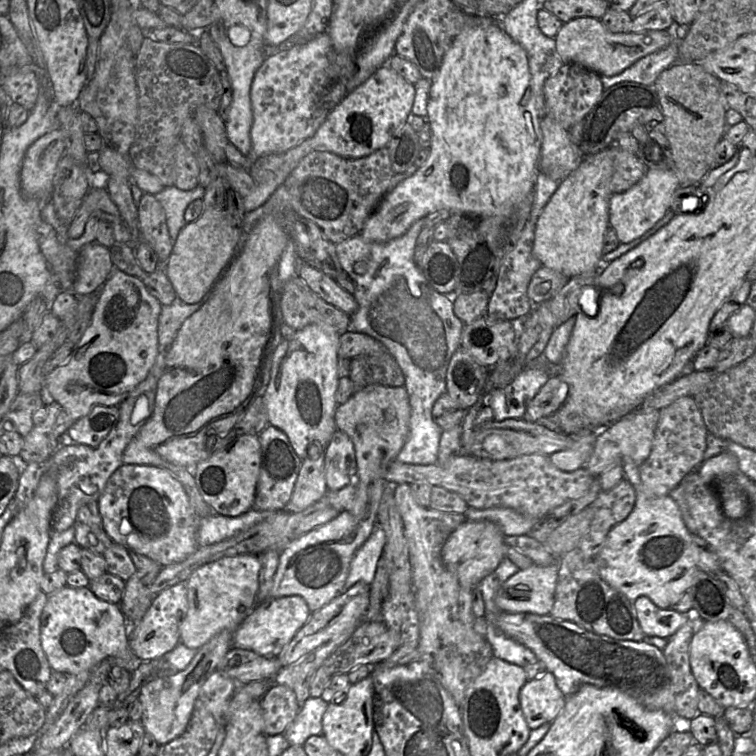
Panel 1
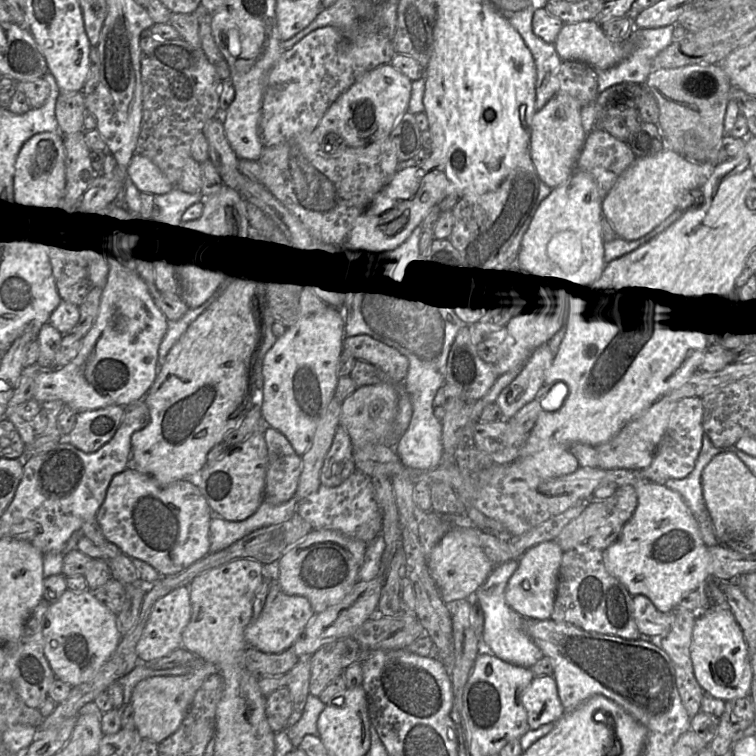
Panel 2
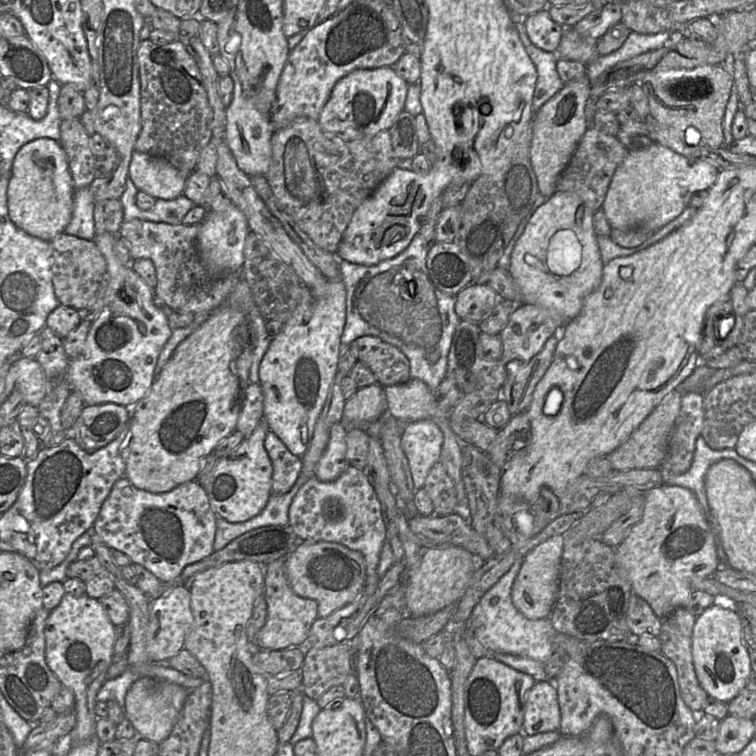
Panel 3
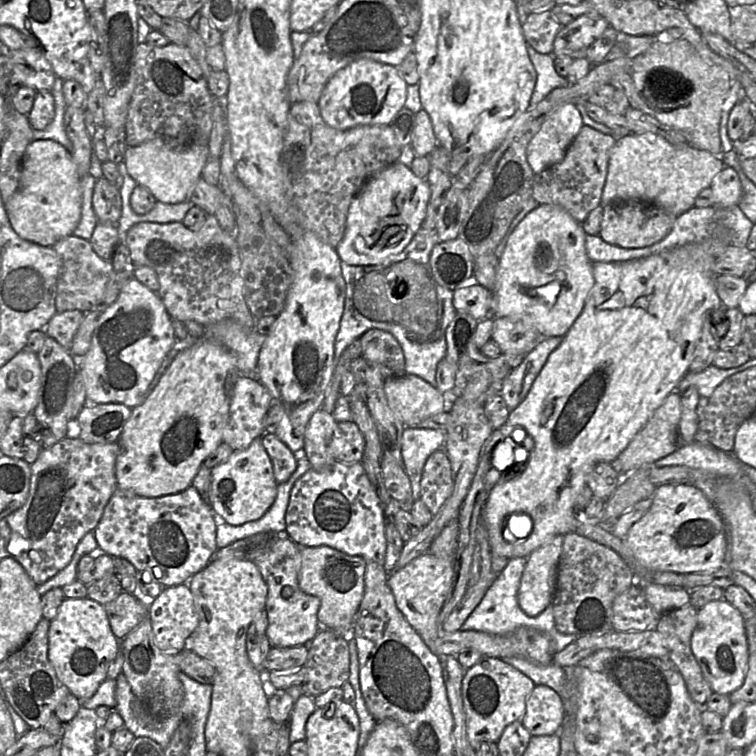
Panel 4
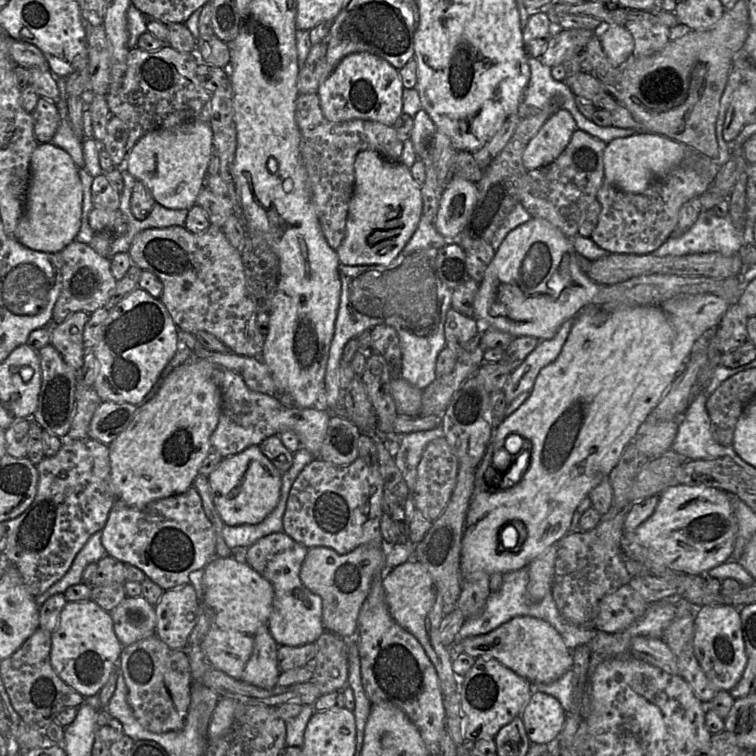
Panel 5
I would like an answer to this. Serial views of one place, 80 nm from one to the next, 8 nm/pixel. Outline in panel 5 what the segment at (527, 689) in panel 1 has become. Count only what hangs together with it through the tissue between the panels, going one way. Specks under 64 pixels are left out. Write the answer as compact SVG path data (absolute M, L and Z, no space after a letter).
M533 691L521 718L531 743L553 745L564 725L566 711L550 694Z

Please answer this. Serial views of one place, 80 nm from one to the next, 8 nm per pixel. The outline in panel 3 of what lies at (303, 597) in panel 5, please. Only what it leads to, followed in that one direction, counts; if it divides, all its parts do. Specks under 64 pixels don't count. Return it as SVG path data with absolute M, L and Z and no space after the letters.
M278 559L263 566L265 579L265 601L267 619L258 632L257 642L261 649L281 650L303 646L313 622L318 617L318 604L313 599L296 595L287 580L284 559Z

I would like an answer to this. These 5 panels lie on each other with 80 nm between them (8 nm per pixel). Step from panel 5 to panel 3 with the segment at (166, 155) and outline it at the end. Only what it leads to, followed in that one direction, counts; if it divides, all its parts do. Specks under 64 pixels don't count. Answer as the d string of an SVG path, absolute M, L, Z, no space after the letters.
M135 150L129 165L129 177L138 190L144 191L156 199L171 200L183 194L188 175L180 172L166 158Z

